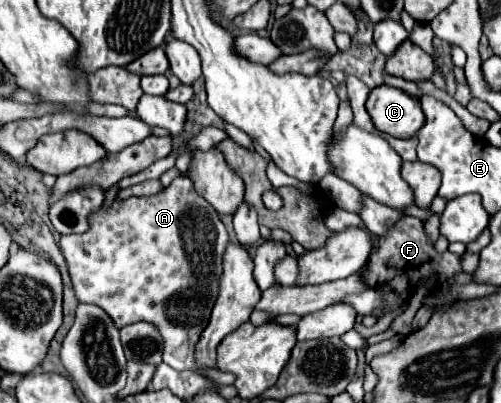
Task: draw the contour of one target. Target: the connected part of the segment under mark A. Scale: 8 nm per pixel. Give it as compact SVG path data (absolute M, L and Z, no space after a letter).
M179 175L171 181L167 189L159 191L157 195L129 197L123 203L113 201L109 211L99 209L95 215L91 215L91 231L83 235L61 235L59 249L65 255L65 261L69 263L69 275L79 303L99 305L119 329L135 321L153 323L165 343L163 363L177 371L201 369L205 375L209 375L211 381L231 385L233 375L199 367L195 361L195 345L199 343L199 337L209 323L211 307L219 289L219 271L227 241L229 235L219 219L219 213L205 197L195 191L193 181L187 175Z

